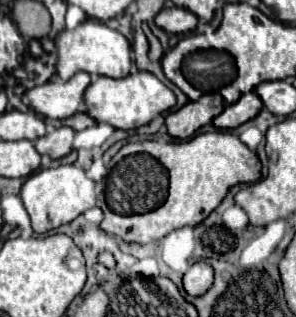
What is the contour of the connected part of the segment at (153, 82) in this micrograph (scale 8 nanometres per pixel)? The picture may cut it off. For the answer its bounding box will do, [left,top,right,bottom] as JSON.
[85,72,175,130]

